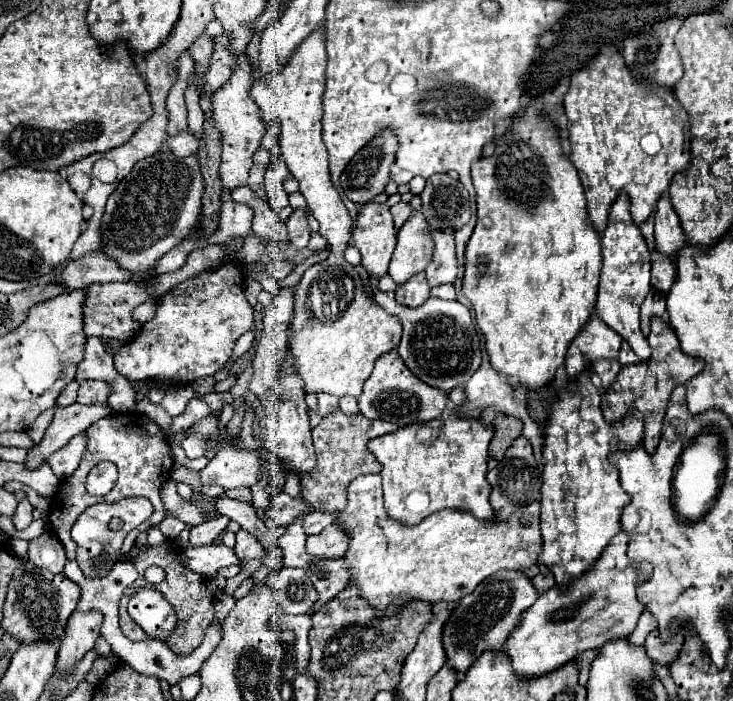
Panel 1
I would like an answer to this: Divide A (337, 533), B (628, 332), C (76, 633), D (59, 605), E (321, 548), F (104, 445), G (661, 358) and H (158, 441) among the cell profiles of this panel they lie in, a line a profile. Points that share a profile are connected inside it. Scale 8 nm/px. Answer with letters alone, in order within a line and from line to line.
A E
B
C
D
F H
G

